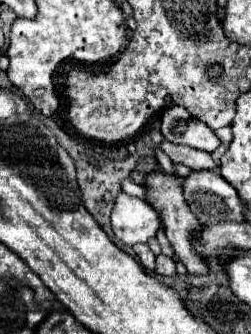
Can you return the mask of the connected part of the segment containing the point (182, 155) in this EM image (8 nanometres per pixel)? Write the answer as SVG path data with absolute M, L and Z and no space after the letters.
M164 140L162 150L168 152L168 156L174 162L180 162L188 168L218 168L218 164L214 162L214 158L208 152L202 152L202 150L196 150L190 146L176 146L176 144L170 144L168 140Z

